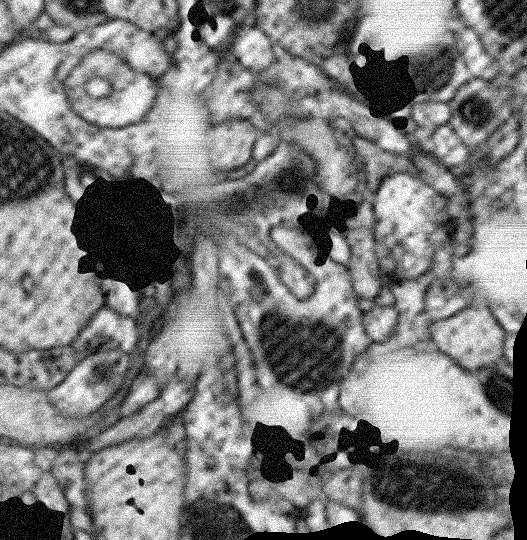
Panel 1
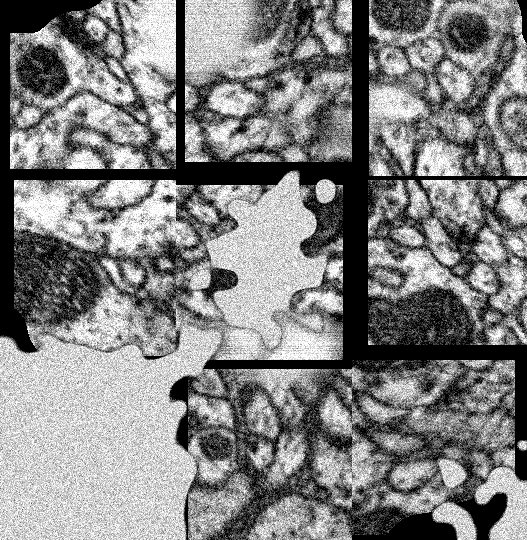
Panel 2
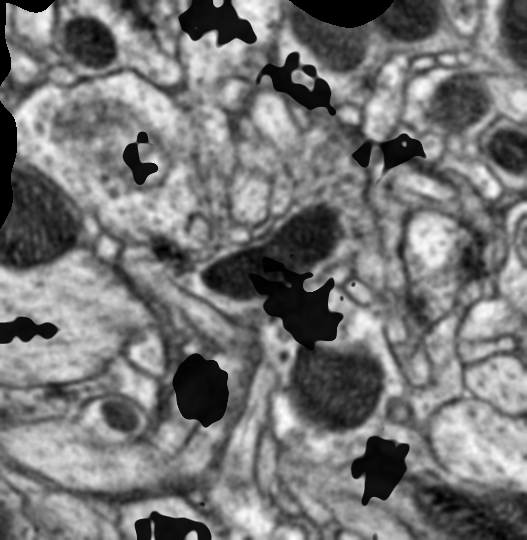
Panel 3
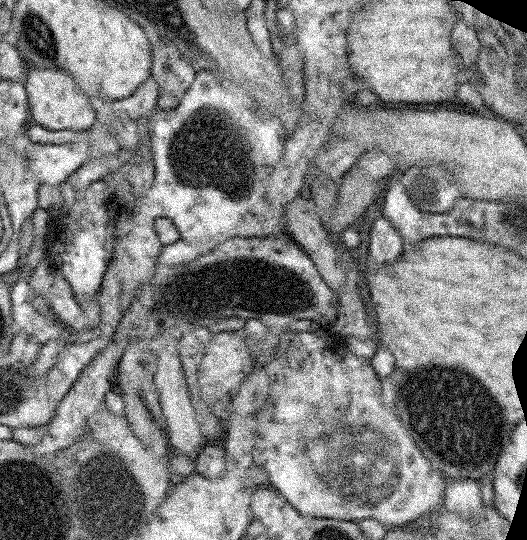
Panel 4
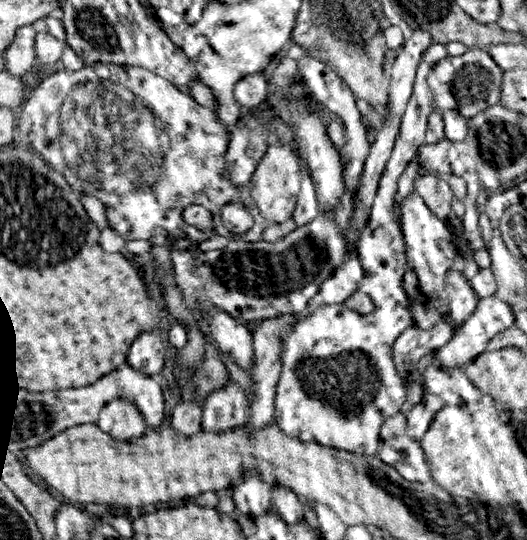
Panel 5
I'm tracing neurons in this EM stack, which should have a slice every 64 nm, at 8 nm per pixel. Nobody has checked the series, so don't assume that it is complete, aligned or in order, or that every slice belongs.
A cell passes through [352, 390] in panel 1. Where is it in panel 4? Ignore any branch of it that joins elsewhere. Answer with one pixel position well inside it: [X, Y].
[174, 72]

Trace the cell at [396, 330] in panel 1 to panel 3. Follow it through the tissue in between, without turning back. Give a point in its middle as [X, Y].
[442, 342]

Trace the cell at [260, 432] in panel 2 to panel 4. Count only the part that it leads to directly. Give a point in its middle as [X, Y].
[354, 197]

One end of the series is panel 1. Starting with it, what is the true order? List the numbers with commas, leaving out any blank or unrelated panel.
1, 2, 3, 4, 5

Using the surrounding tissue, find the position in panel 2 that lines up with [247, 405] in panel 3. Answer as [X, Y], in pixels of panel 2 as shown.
[319, 387]

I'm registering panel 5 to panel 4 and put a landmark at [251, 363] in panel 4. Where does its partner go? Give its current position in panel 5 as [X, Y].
[243, 200]

